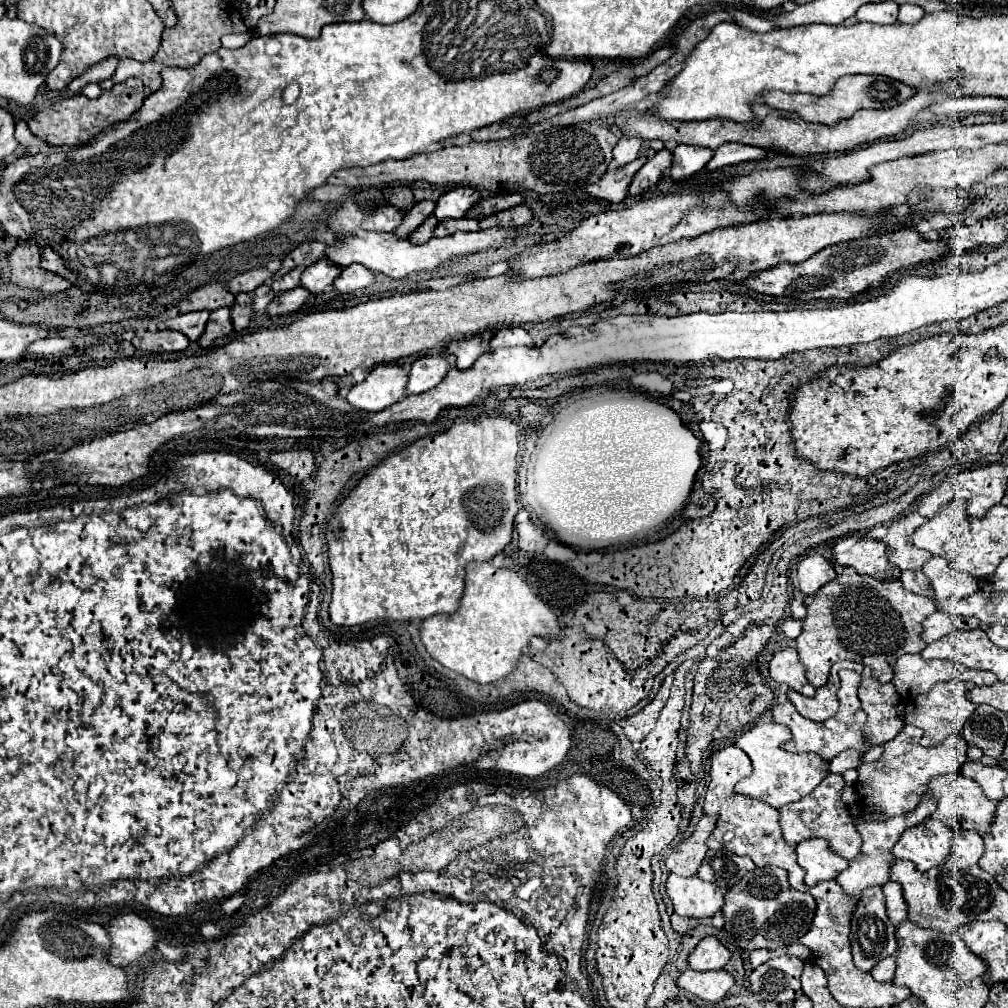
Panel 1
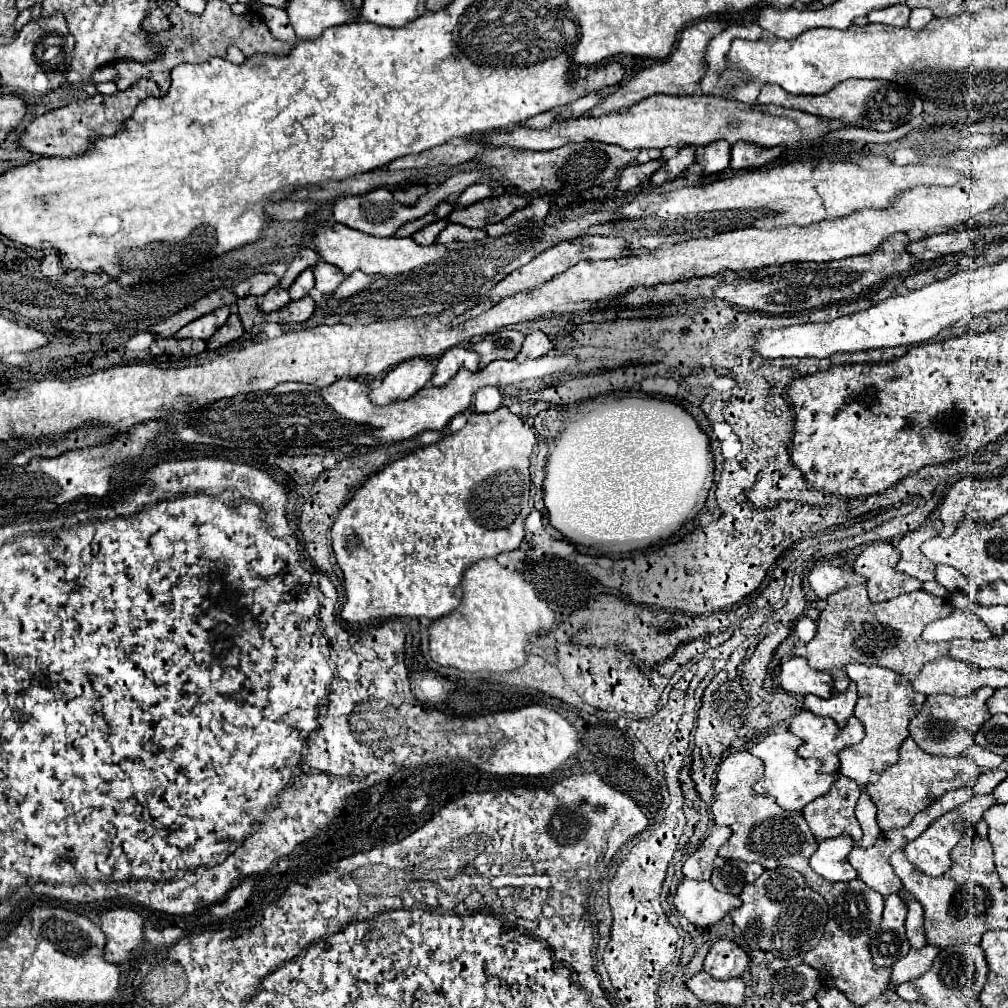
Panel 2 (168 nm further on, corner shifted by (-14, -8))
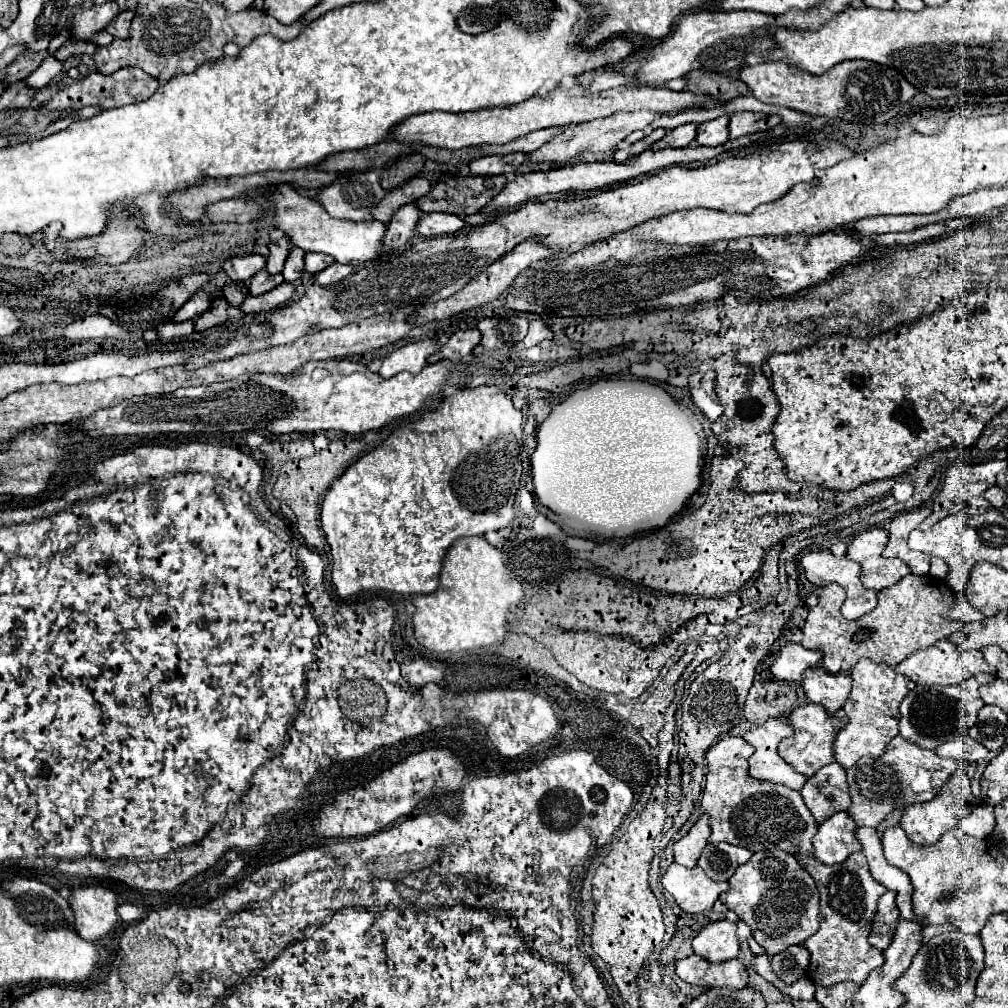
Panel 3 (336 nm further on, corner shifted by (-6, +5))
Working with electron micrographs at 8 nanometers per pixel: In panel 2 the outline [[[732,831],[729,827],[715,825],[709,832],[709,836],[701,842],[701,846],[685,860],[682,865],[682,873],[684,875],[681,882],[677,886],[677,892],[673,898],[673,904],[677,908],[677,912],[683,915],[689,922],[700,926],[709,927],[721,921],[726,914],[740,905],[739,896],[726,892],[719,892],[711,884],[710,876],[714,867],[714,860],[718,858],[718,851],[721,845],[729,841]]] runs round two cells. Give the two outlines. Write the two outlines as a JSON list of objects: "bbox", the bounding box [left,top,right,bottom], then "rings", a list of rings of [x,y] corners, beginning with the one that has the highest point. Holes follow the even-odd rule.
[{"bbox":[682,826,732,882],"rings":[[[713,826],[708,834],[709,836],[701,842],[701,846],[682,865],[684,877],[696,882],[710,881],[714,860],[718,858],[719,848],[729,841],[731,834],[732,831],[729,827]]]},{"bbox":[673,877,740,927],"rings":[[[683,877],[676,891],[673,904],[677,912],[700,927],[717,924],[740,905],[739,896],[719,892],[711,881],[696,882]]]}]

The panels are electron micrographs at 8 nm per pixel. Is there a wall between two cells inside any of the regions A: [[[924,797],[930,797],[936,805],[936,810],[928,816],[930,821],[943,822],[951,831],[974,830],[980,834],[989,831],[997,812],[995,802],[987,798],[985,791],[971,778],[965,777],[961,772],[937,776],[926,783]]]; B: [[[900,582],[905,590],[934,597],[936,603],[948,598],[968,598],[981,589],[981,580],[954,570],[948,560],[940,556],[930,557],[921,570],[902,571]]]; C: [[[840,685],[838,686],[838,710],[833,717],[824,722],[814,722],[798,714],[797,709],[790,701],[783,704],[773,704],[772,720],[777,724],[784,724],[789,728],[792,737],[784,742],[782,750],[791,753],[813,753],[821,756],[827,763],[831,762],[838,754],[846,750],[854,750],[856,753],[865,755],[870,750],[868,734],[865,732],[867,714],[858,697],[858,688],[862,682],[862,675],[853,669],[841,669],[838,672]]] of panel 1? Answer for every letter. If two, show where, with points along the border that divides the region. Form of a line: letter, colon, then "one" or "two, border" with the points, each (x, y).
A: one
B: two, border (923, 569), (922, 571), (930, 582), (934, 596)
C: one

